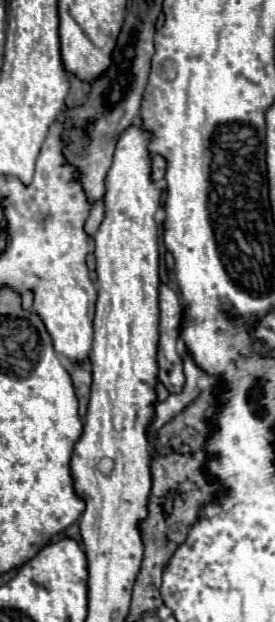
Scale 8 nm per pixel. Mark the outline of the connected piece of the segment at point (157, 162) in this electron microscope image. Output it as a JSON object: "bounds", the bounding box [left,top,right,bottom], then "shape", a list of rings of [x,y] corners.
{"bounds":[150,153,166,181],"shape":[[[156,153],[150,155],[150,161],[152,161],[152,181],[160,181],[166,171],[166,161]]]}

